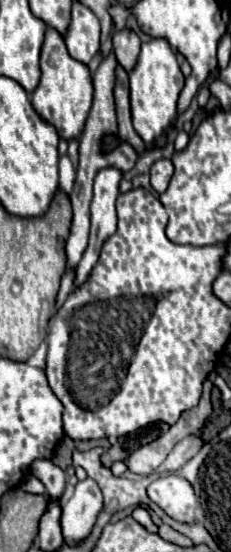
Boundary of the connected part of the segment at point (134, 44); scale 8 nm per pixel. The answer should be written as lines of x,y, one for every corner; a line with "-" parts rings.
124,29
124,31
116,31
112,35
112,41
114,41
114,51
116,51
120,67
124,67
124,71
130,73
138,61
138,53
142,45
138,35
132,33
130,29

